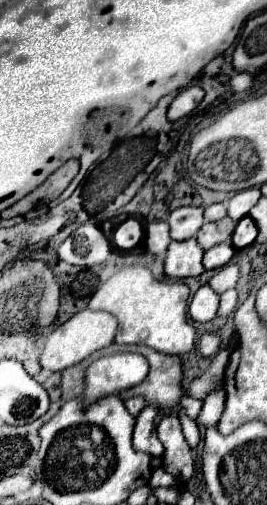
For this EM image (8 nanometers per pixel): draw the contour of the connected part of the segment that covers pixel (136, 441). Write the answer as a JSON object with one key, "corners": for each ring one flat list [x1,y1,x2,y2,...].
{"corners":[[153,405,145,407,135,423,135,433,133,433,133,447,137,451,149,453,153,457,163,455,163,445,157,437,157,425,161,421,161,411]]}

